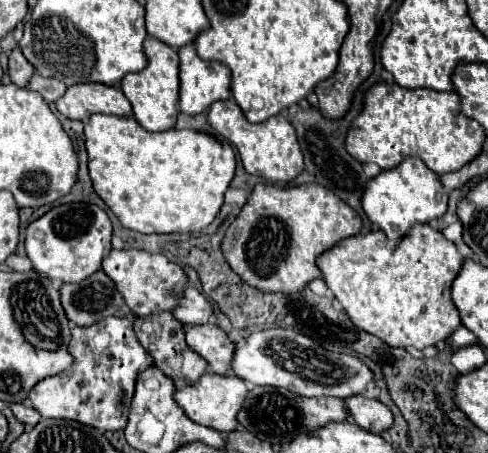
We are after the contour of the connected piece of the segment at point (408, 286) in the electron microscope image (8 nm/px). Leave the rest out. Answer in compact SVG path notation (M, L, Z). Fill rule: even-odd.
M419 224L397 242L391 242L383 234L383 230L347 238L335 248L321 254L319 268L323 270L323 280L343 304L345 312L357 328L381 338L389 346L425 350L429 346L437 346L437 342L445 342L457 328L463 326L459 312L451 300L451 282L463 268L463 260L465 258L457 250L457 246L439 230L431 228L429 224Z

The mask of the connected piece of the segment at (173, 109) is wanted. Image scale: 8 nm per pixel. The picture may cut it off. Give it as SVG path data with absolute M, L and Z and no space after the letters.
M151 36L145 40L145 54L149 58L147 68L135 74L127 74L121 80L121 90L133 106L133 116L145 130L165 132L175 128L179 116L179 54L165 42Z

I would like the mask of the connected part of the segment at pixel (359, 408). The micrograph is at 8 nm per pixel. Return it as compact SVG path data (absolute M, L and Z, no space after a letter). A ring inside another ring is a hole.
M351 396L345 400L347 402L347 410L351 414L351 418L365 430L381 434L385 430L389 430L393 426L393 414L391 410L373 398L365 398L365 396Z

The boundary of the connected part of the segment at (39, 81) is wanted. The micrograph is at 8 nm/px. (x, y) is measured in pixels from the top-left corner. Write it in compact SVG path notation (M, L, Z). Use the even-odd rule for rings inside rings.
M35 74L35 76L31 78L31 82L29 82L27 88L39 92L47 102L59 100L59 98L65 94L65 90L67 90L67 86L65 86L63 82L59 82L59 80L55 80L55 78L43 78L43 76L39 76L39 74Z

